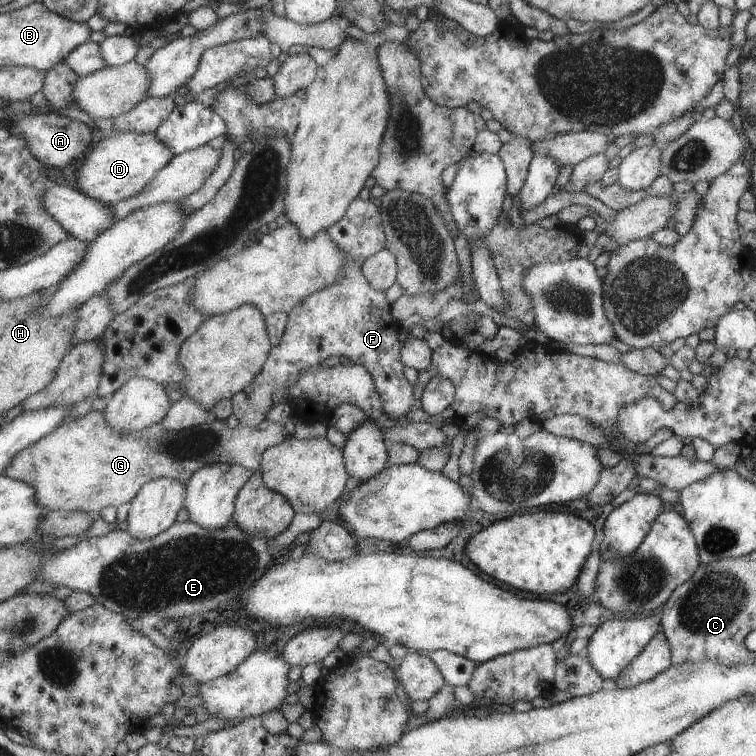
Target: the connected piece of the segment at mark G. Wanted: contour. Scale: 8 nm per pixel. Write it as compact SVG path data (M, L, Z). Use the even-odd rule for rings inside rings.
M91 410L81 418L75 418L63 423L57 430L45 438L31 444L20 452L3 475L22 480L35 486L35 500L39 506L49 511L78 511L98 514L103 508L121 506L133 499L140 488L151 480L169 478L171 480L189 479L201 466L215 464L235 464L253 471L259 467L261 455L272 446L279 444L287 435L286 425L264 420L257 426L243 426L237 422L234 428L229 428L225 420L210 417L209 420L192 426L180 432L165 430L160 423L152 424L141 430L115 430L109 426L104 410Z

